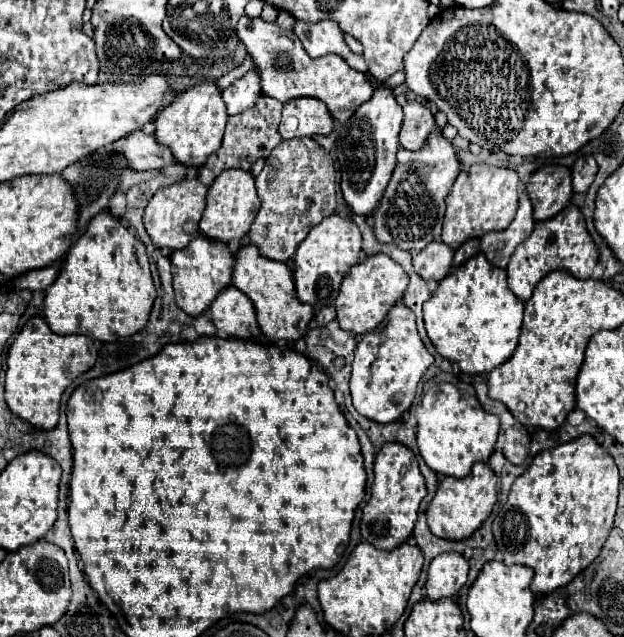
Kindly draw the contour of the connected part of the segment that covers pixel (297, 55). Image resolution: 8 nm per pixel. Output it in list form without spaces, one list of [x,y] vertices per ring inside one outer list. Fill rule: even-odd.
[[[242,17],[238,21],[236,33],[238,39],[246,45],[248,55],[254,59],[254,67],[260,71],[262,93],[278,99],[280,103],[286,103],[296,97],[316,97],[328,105],[328,111],[336,121],[344,123],[358,109],[358,105],[368,101],[374,93],[364,73],[354,71],[338,55],[312,59],[304,51],[300,39],[294,33],[282,31],[276,23],[266,23],[260,17]]]

